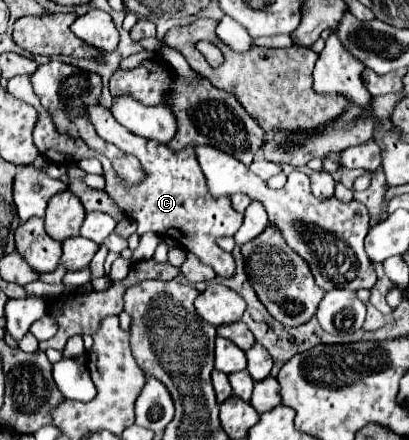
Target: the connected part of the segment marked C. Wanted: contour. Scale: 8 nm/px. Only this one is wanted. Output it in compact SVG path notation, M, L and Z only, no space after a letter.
M88 106L84 116L90 120L94 130L106 142L120 146L126 154L136 156L144 170L146 178L132 188L122 186L116 174L104 174L104 192L120 206L120 210L136 222L138 234L154 232L158 236L168 236L178 242L184 250L192 250L204 264L210 264L218 276L232 276L234 274L234 258L230 252L222 252L216 246L216 238L220 236L234 236L240 228L242 214L232 208L228 196L212 196L208 194L208 186L204 182L204 174L200 164L196 162L194 146L186 146L184 150L170 150L160 142L148 142L148 138L140 138L124 128L112 112L104 106Z

